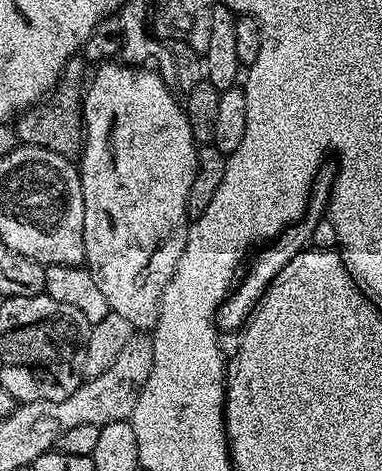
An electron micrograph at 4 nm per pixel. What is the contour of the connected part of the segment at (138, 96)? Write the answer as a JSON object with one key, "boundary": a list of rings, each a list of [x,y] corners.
{"boundary":[[[119,60],[100,62],[94,67],[89,81],[81,94],[83,107],[83,145],[77,158],[81,192],[85,200],[85,228],[83,229],[83,262],[87,271],[97,280],[97,288],[109,300],[111,313],[129,320],[129,324],[139,332],[154,331],[159,315],[159,302],[163,298],[165,288],[177,268],[177,260],[181,260],[181,252],[185,252],[185,240],[189,219],[187,216],[187,197],[193,184],[193,176],[197,172],[197,152],[199,146],[191,131],[190,120],[186,109],[175,99],[176,91],[165,81],[162,74],[151,68],[129,66]]]}

